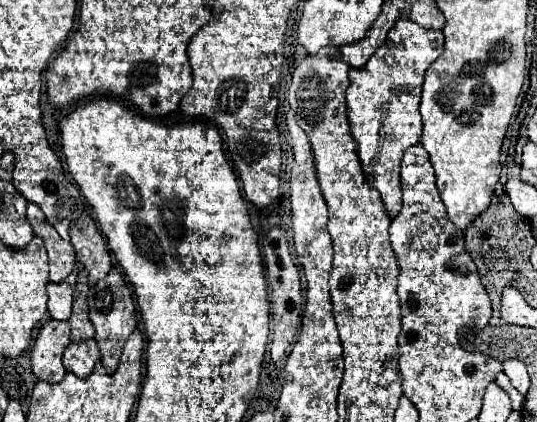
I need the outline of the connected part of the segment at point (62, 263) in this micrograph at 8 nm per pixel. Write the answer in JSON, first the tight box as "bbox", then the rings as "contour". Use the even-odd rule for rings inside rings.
{"bbox":[26,203,74,283],"contour":[[[28,203],[28,209],[26,209],[26,217],[34,229],[34,233],[38,237],[42,237],[44,241],[44,247],[48,251],[48,263],[50,263],[50,281],[52,283],[60,283],[64,281],[72,269],[74,269],[74,247],[64,241],[56,229],[46,223],[46,217],[44,213],[34,205],[34,203]]]}

